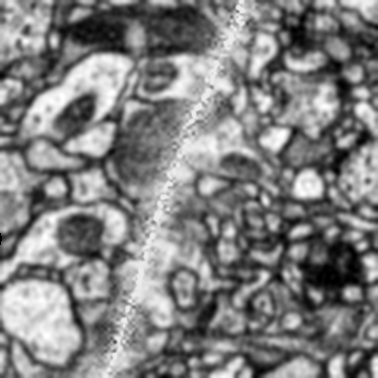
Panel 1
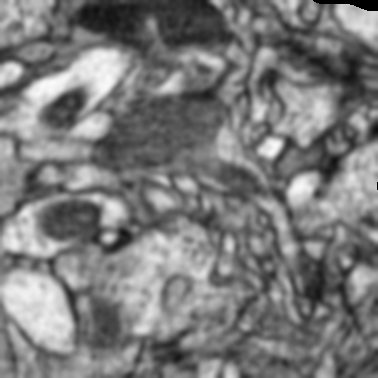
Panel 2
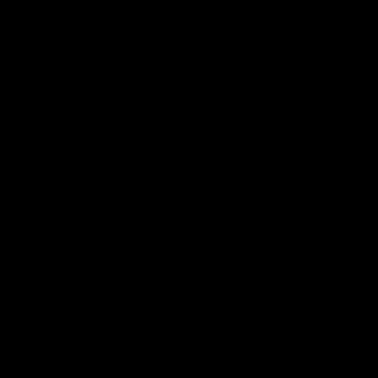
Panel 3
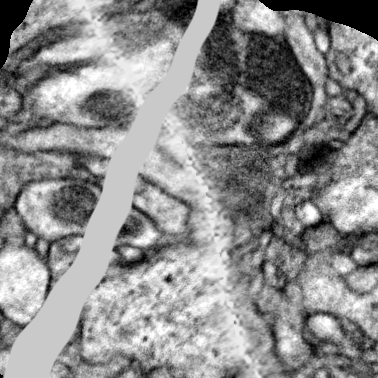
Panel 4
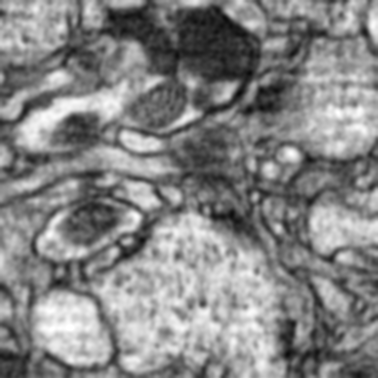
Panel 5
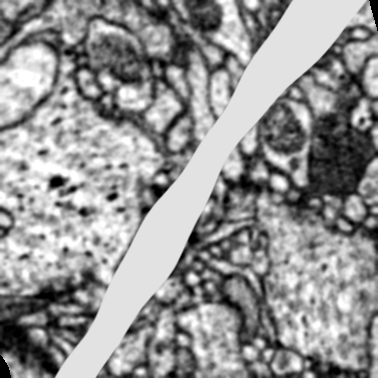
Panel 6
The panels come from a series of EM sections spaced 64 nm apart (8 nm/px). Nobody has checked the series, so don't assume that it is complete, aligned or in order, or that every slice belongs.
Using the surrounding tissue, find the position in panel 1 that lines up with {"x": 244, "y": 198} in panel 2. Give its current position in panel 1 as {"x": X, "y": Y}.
{"x": 244, "y": 181}

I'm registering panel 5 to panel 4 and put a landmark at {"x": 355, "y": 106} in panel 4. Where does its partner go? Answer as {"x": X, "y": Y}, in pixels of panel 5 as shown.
{"x": 300, "y": 32}

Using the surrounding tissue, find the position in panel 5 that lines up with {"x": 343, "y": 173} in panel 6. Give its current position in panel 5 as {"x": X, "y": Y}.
{"x": 233, "y": 48}

